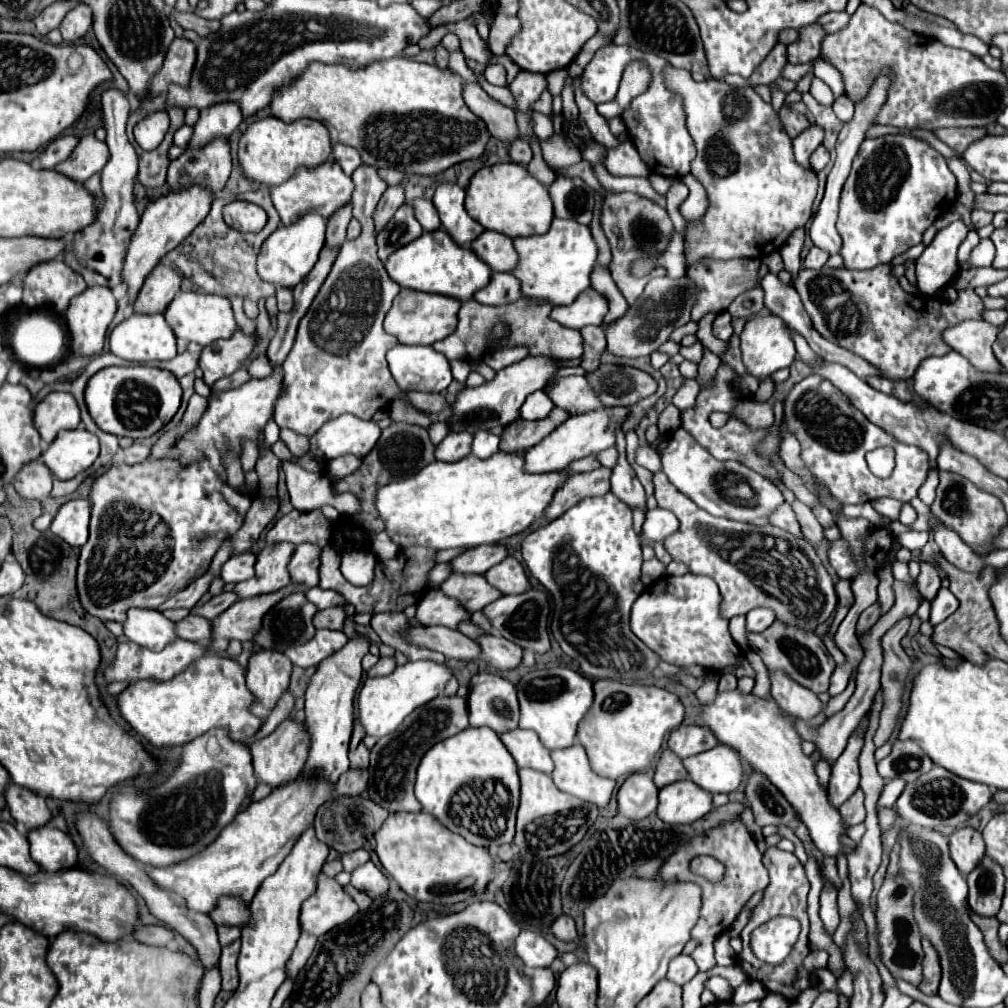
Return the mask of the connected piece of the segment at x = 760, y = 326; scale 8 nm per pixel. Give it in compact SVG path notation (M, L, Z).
M773 315L749 319L741 333L741 359L747 373L753 377L767 377L773 375L777 369L789 367L795 361L795 345L785 323Z

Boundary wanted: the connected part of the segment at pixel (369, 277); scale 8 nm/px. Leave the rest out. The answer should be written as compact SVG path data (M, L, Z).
M359 165L359 169L355 169L355 173L353 173L353 183L355 183L353 217L359 219L359 223L363 225L363 231L357 239L345 241L341 245L339 257L333 263L331 273L327 275L319 293L315 295L305 317L301 319L293 349L283 363L285 393L277 401L275 421L279 423L279 427L287 427L305 437L311 437L313 433L317 433L317 429L325 421L339 417L343 413L351 413L359 419L371 419L377 409L389 407L389 403L393 401L393 397L399 391L397 383L393 381L393 377L389 373L387 361L385 361L385 353L391 347L395 347L399 341L393 335L387 335L383 329L383 319L391 307L391 301L399 293L399 285L389 277L389 273L385 271L385 265L377 257L375 221L373 221L375 207L377 207L383 191L387 189L387 185L381 181L381 177L377 175L377 169L371 165Z

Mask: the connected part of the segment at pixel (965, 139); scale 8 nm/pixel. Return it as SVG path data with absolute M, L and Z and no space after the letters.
M947 127L947 129L935 129L933 131L937 139L941 139L943 143L947 143L953 151L963 153L965 147L983 137L983 133L987 133L987 129L973 129L973 127Z

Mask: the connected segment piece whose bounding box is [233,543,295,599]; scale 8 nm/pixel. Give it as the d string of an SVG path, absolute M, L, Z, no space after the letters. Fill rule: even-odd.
M279 543L279 545L267 545L259 555L255 563L255 577L237 583L235 585L235 595L239 599L251 599L257 595L267 595L275 593L291 583L287 563L293 553L293 545Z

